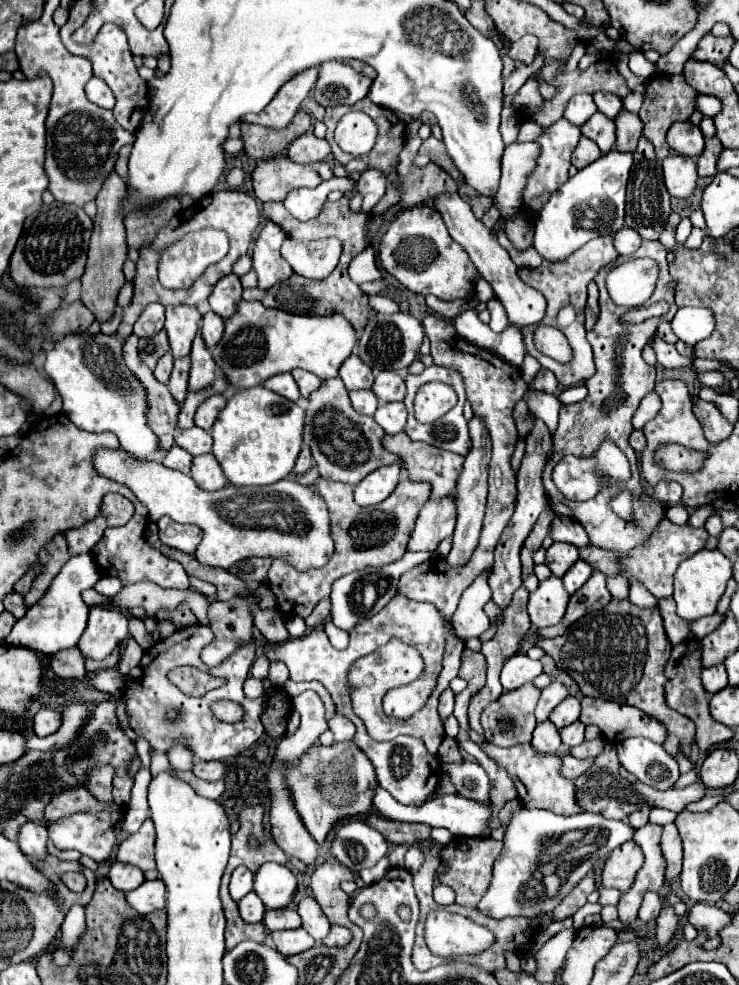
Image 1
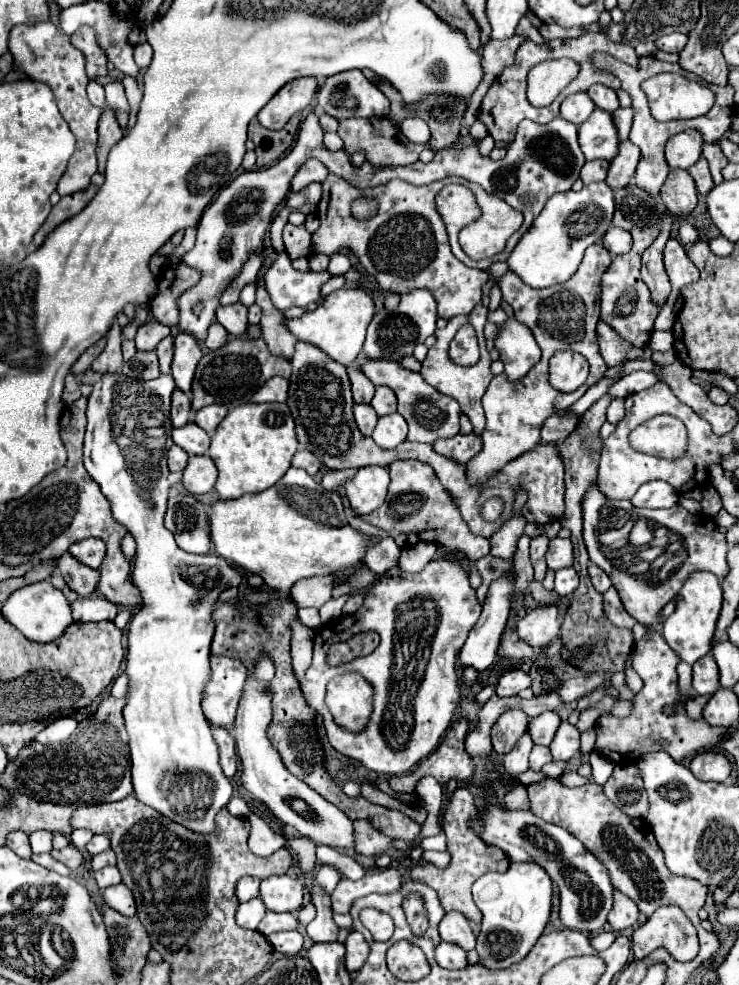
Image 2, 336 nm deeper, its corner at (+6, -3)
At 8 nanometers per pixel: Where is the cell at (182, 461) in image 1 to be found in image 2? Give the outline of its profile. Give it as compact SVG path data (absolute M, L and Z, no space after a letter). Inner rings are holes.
M173 444L169 448L169 452L167 452L167 460L169 460L169 470L171 472L181 472L181 470L185 470L189 456L187 456L187 452L183 448L179 448L179 446Z

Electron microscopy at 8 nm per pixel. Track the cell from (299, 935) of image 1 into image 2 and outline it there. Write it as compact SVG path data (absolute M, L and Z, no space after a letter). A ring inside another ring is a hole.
M291 930L291 932L275 932L275 934L267 936L267 940L273 944L273 948L277 952L287 954L287 956L295 956L303 948L303 936L297 930Z

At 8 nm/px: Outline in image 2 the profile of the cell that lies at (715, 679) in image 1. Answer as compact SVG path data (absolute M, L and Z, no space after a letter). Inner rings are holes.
M711 654L705 658L699 658L693 664L693 682L691 682L695 694L713 694L719 688L719 674L717 674L717 662Z

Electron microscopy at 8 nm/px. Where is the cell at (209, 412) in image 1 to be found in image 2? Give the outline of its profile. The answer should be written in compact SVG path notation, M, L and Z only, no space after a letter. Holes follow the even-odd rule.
M211 404L211 406L205 406L201 410L197 410L195 414L195 422L207 430L207 434L213 434L215 428L219 426L219 422L227 416L227 408L223 404Z

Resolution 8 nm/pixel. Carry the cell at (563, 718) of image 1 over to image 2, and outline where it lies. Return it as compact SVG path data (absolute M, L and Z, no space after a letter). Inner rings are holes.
M543 712L541 716L529 722L529 736L535 744L549 746L559 724L561 724L561 718L555 712Z

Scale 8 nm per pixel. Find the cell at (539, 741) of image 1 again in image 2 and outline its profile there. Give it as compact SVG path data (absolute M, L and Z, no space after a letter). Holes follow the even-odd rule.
M535 746L533 748L533 752L531 752L531 756L529 756L529 768L531 770L535 770L535 772L539 772L545 764L549 764L553 758L551 758L551 752L549 752L549 748L545 748L545 746Z

